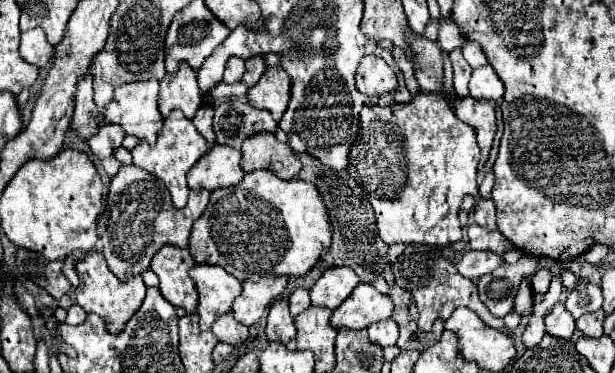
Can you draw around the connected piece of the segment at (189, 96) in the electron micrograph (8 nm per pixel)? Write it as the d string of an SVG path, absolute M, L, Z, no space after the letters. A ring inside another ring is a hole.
M187 64L179 68L175 76L165 76L159 90L159 112L167 118L173 110L181 110L189 120L201 108L201 90L197 86L197 72L191 72Z

